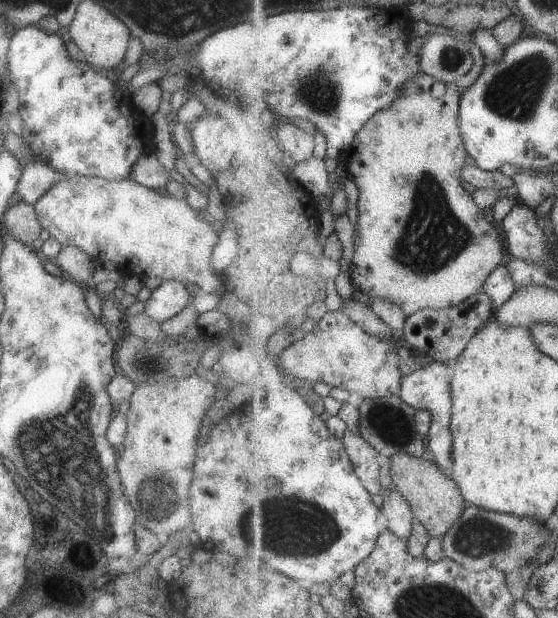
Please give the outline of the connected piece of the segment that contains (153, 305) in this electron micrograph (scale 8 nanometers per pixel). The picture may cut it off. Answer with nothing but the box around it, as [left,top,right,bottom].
[144,280,191,325]

